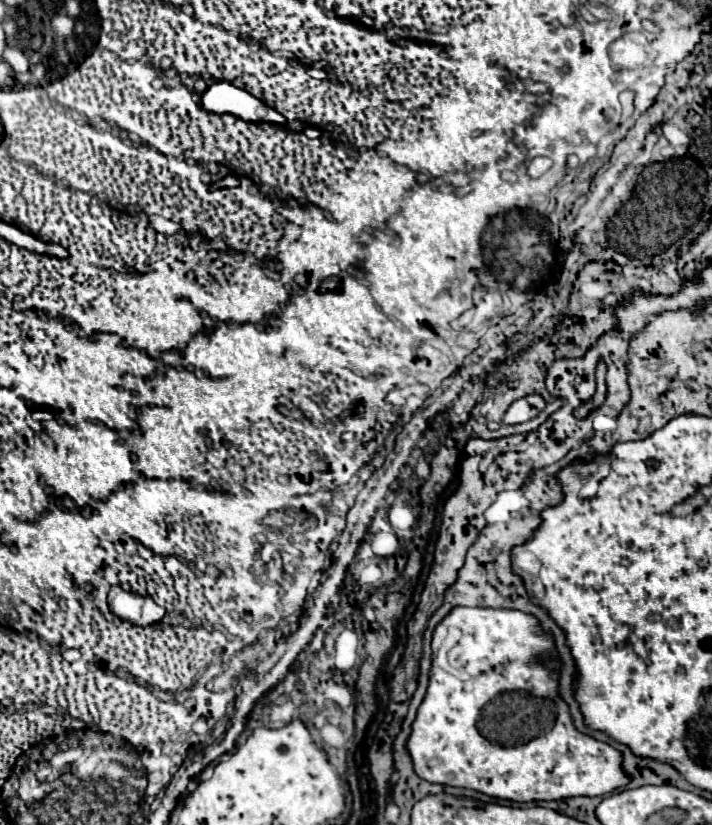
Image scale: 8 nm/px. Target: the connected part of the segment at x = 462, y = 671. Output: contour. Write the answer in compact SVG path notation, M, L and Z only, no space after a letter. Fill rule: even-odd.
M456 608L436 628L432 650L432 680L410 738L410 752L420 778L436 784L472 788L514 802L602 796L630 782L630 776L622 770L622 752L576 730L568 704L558 696L562 664L550 660L558 650L536 617L519 610Z

